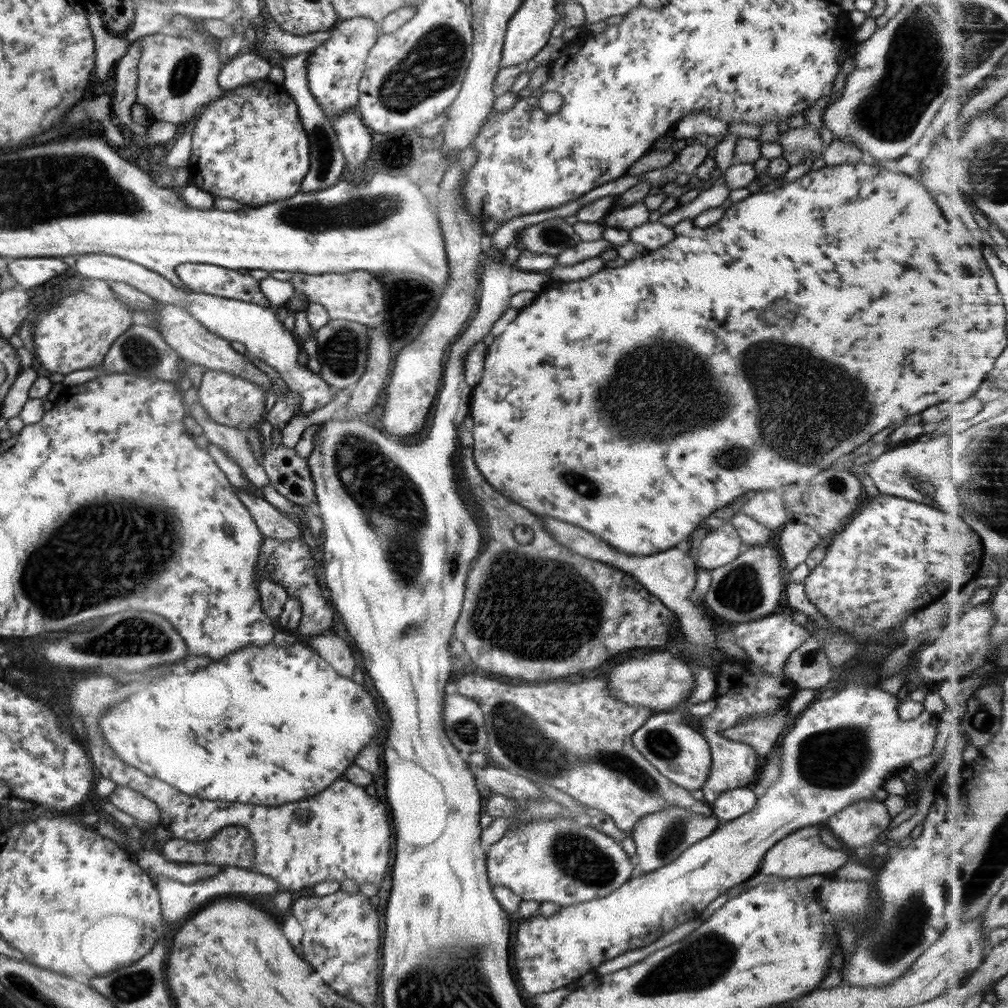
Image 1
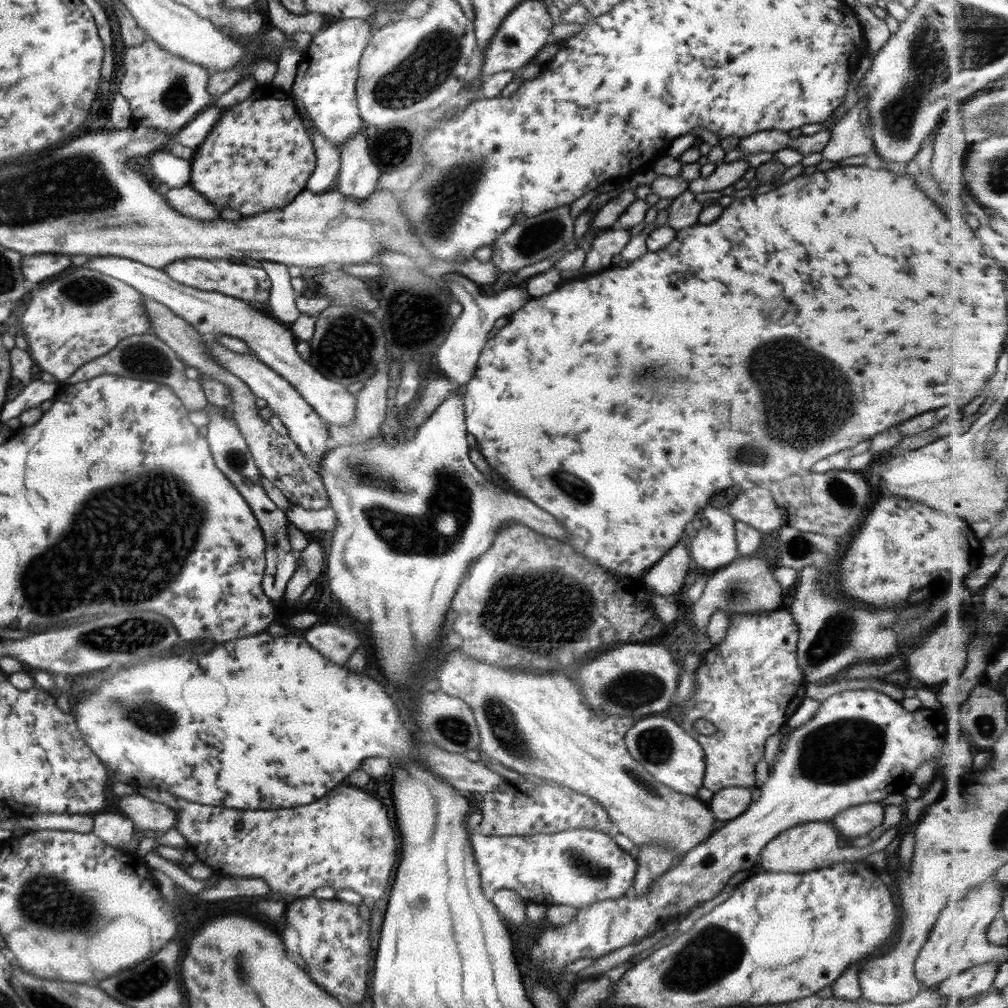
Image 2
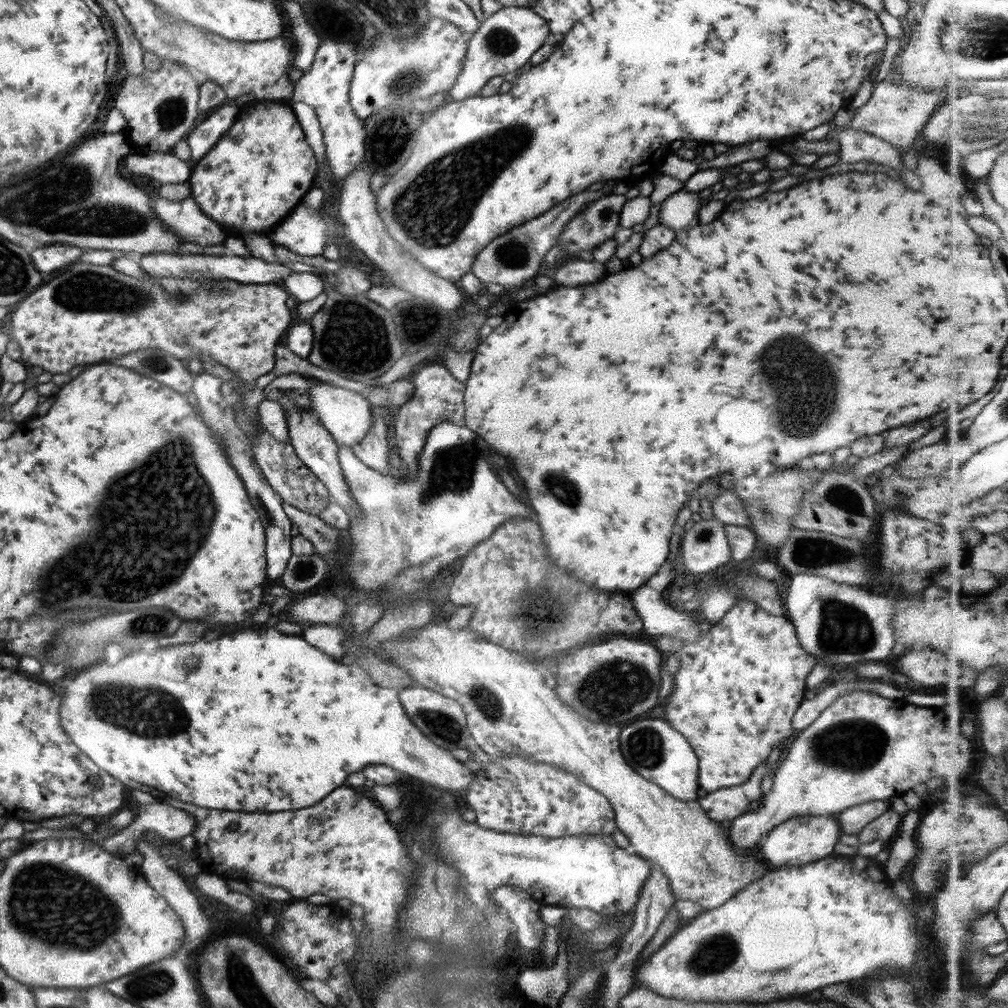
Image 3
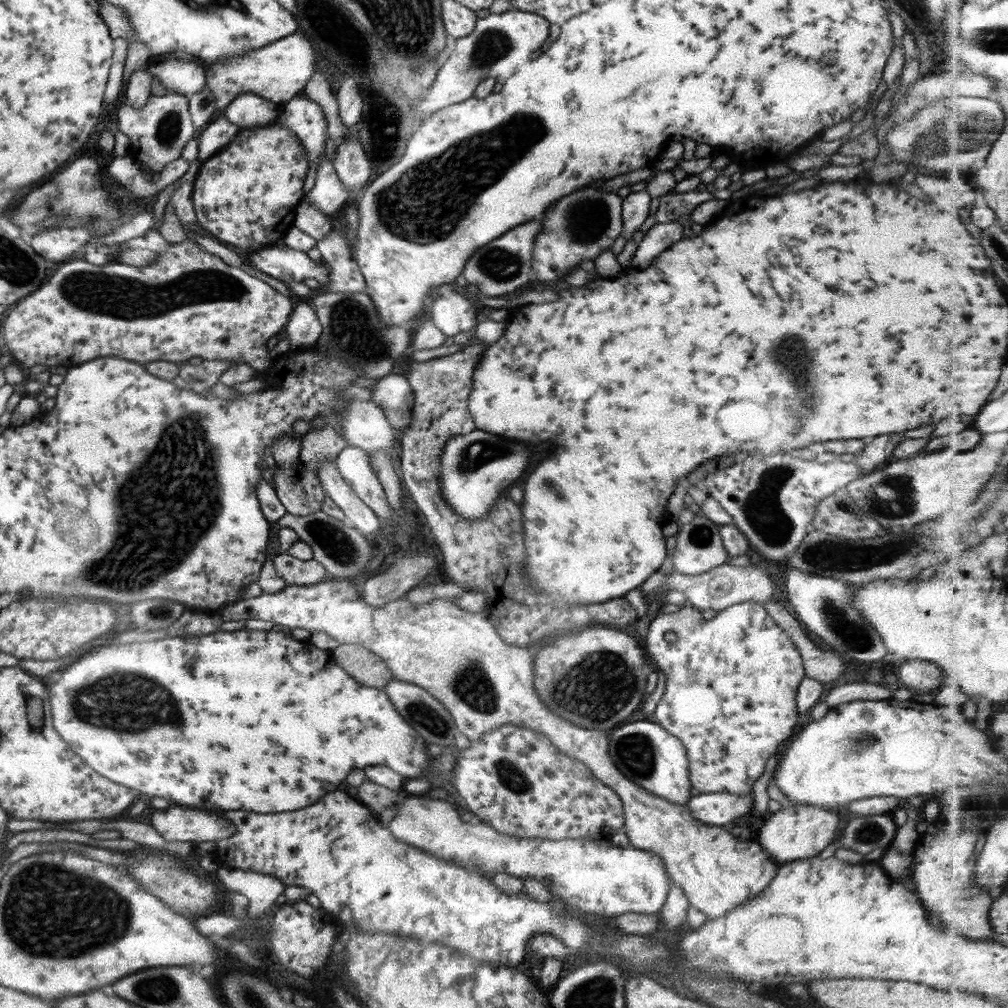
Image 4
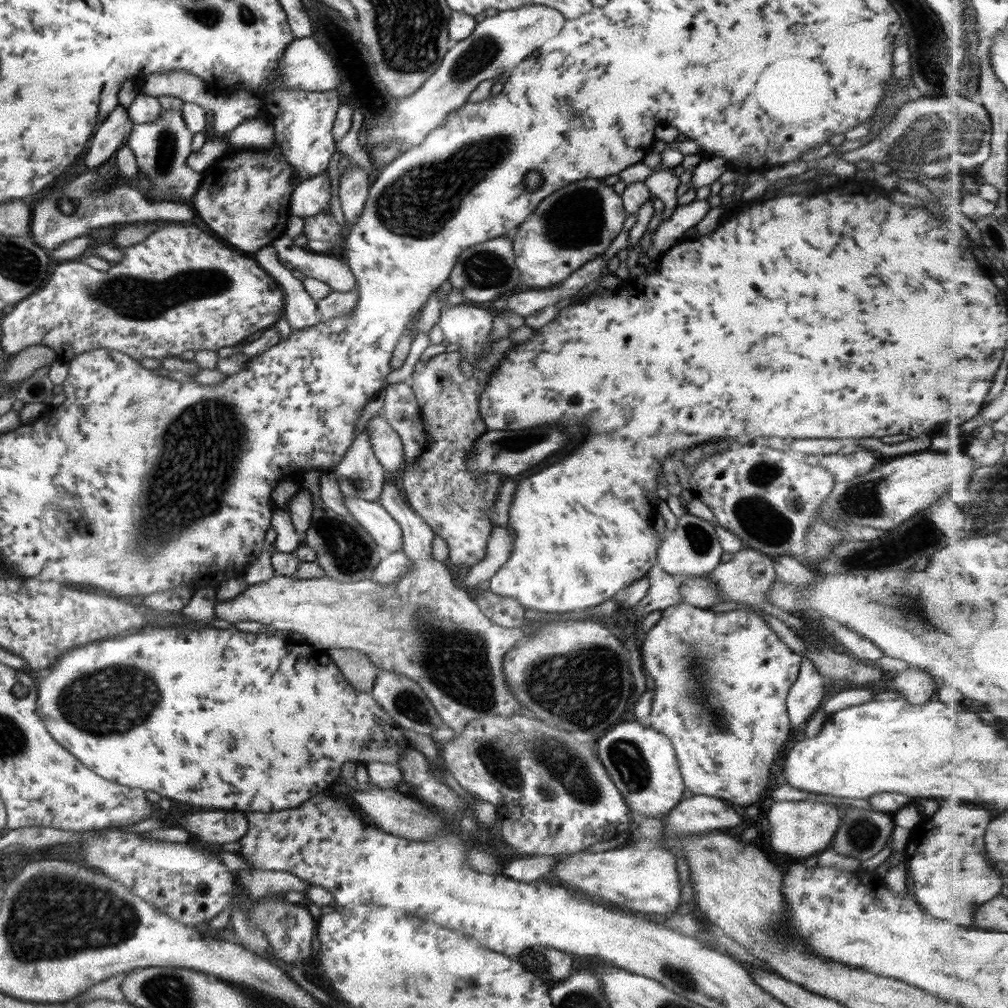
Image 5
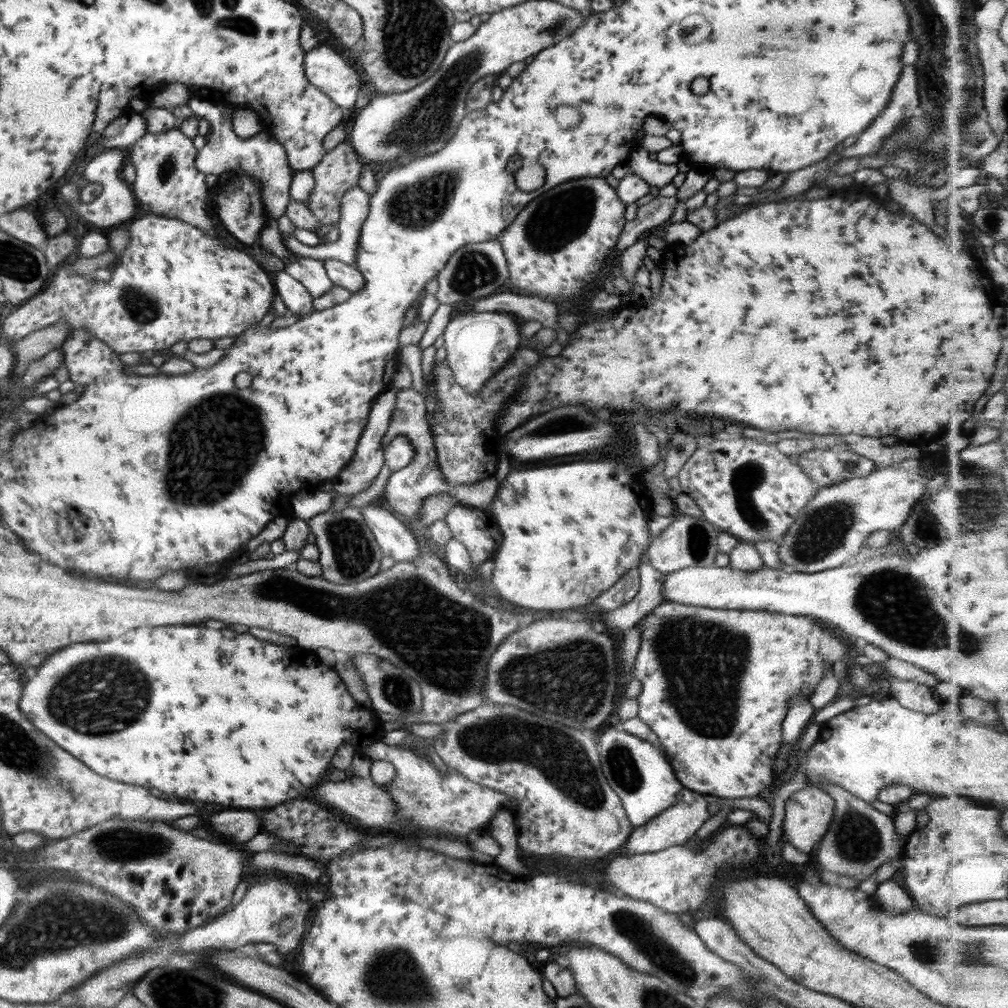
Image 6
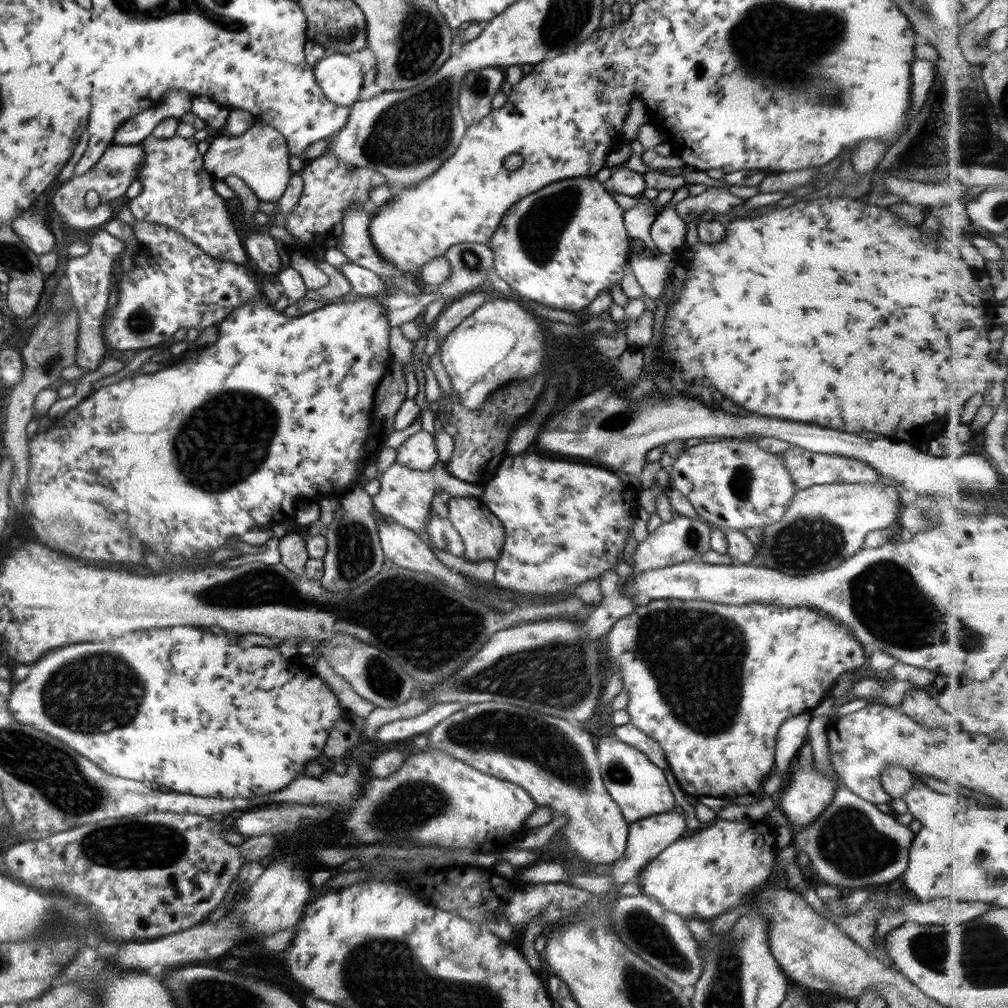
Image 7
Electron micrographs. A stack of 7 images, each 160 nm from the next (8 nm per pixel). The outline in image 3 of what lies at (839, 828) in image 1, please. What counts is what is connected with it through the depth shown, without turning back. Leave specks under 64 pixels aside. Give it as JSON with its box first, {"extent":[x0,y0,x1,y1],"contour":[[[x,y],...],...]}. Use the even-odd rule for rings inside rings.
{"extent":[835,800,891,835],"contour":[[[872,800],[857,804],[835,816],[839,828],[848,835],[857,835],[866,824],[880,817],[891,808],[889,800]]]}

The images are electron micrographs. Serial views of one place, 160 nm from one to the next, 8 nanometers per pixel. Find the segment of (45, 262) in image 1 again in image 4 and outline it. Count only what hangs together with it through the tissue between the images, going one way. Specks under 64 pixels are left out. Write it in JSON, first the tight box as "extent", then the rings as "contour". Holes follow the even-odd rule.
{"extent":[30,222,92,264],"contour":[[[87,222],[82,228],[51,226],[35,234],[34,238],[30,240],[30,244],[46,260],[61,264],[66,262],[66,258],[70,258],[74,252],[78,252],[82,248],[82,244],[92,241],[90,233],[92,226],[92,222]]]}

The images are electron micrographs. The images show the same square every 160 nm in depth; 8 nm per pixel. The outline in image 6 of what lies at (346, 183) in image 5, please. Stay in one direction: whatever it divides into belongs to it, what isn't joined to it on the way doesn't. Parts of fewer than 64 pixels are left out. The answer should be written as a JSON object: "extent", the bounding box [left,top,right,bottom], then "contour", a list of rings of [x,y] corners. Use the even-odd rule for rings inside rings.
{"extent":[282,185,369,265],"contour":[[[358,185],[347,190],[340,199],[339,239],[335,242],[319,243],[315,247],[304,245],[294,234],[282,234],[286,248],[292,254],[318,260],[334,259],[349,265],[356,262],[360,231],[369,213],[369,197]]]}

